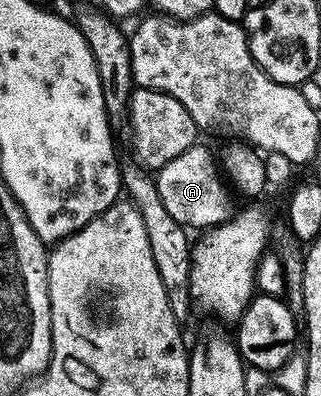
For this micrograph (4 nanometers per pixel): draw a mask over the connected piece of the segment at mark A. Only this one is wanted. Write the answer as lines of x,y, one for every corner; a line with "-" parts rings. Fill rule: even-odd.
201,142
195,143
156,171
155,183
162,204
168,209
173,220
177,220
183,227
191,230
193,228
208,230
230,221
233,207
227,192
228,187
224,182
216,156
214,158
210,150

